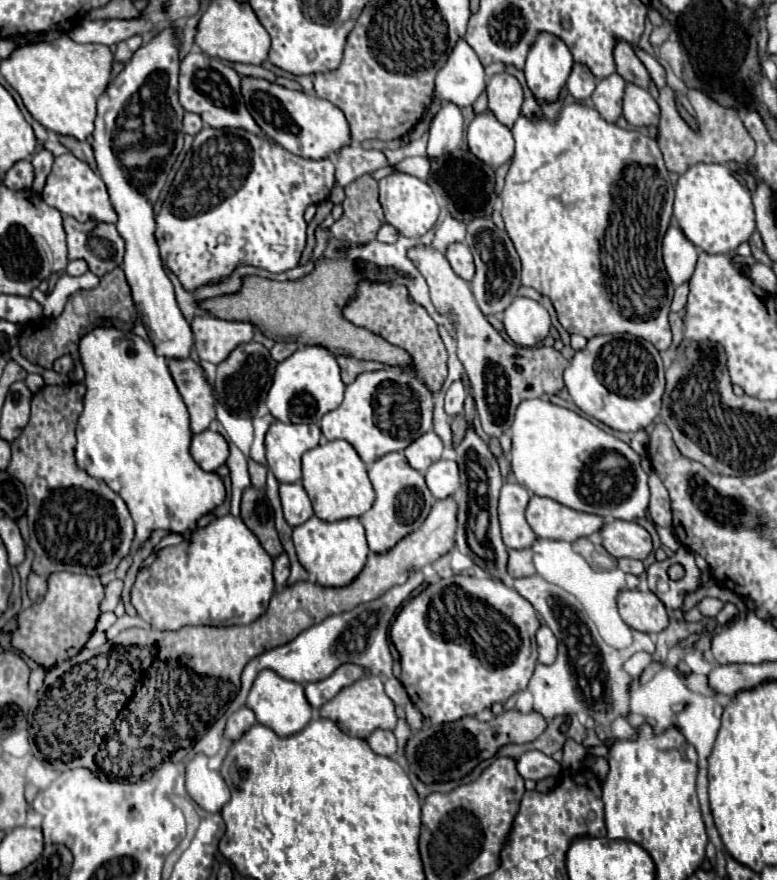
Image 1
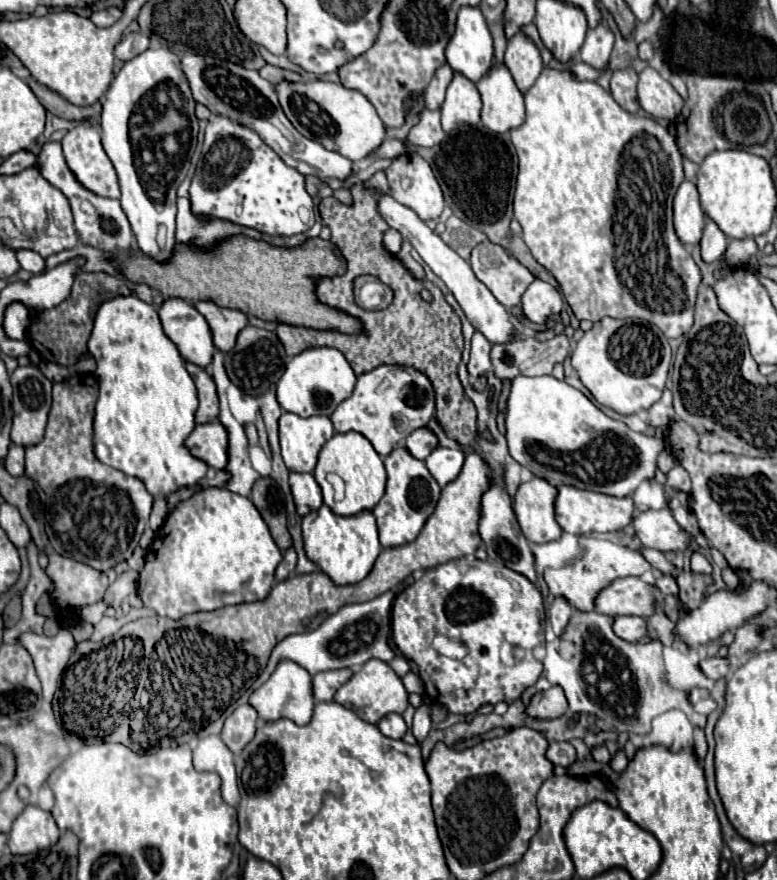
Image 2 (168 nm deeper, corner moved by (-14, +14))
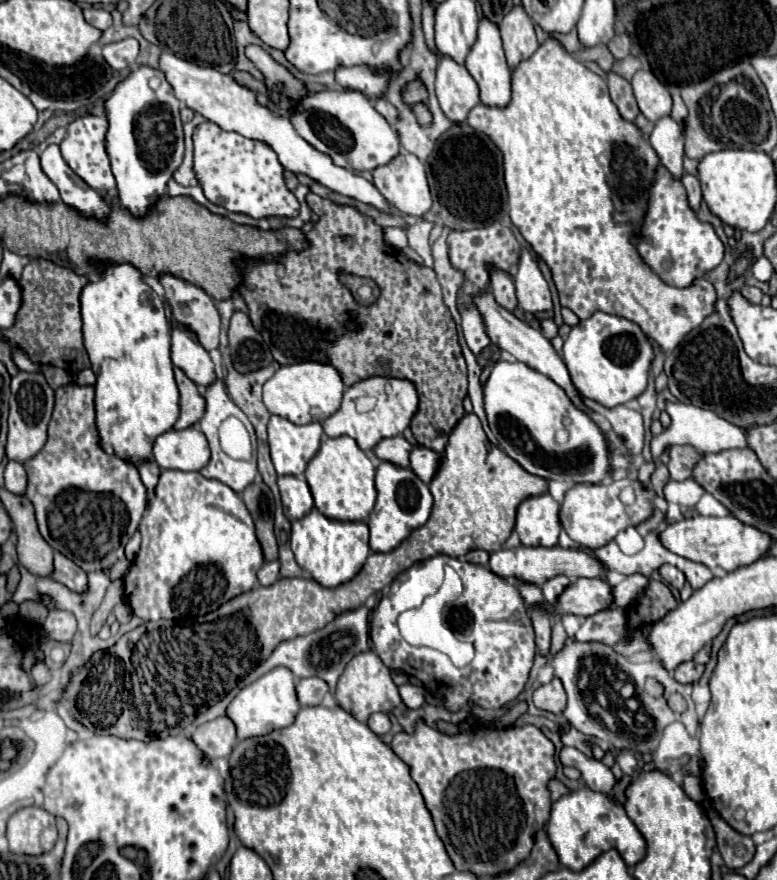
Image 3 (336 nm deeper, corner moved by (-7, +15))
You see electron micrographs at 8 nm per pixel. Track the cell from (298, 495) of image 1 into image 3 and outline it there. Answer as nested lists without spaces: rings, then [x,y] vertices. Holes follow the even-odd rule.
[[[280,476],[278,488],[282,496],[284,514],[288,520],[298,520],[314,508],[314,498],[308,488],[308,482],[300,476]]]

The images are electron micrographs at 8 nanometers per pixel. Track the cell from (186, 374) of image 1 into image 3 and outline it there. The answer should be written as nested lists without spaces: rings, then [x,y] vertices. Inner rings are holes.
[[[174,368],[174,378],[176,378],[178,390],[180,390],[180,416],[174,424],[174,428],[182,430],[182,428],[192,426],[194,422],[198,422],[200,416],[204,416],[206,404],[204,404],[204,398],[198,394],[196,384],[180,368]]]

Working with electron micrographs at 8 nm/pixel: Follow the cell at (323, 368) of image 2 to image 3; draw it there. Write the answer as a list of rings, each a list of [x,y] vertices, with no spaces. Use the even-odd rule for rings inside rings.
[[[300,362],[292,366],[282,366],[264,384],[264,406],[270,414],[282,416],[294,424],[312,424],[332,416],[340,408],[342,394],[344,382],[334,366],[318,362]]]

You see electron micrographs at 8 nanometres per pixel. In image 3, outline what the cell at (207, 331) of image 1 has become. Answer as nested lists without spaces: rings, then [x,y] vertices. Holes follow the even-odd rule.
[[[160,274],[158,282],[166,292],[164,298],[172,308],[174,322],[196,334],[206,350],[218,348],[220,314],[214,300],[202,288],[172,274]]]

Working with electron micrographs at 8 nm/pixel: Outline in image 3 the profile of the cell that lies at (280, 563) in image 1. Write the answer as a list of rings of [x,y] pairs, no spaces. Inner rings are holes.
[[[278,560],[266,562],[266,564],[260,568],[260,572],[258,572],[258,582],[260,582],[262,586],[274,584],[274,582],[278,580],[278,570],[280,570],[280,562],[278,562]]]

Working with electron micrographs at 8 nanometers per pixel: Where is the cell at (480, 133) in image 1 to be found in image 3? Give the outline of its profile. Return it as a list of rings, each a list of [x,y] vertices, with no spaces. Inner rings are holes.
[[[484,16],[480,18],[480,24],[478,24],[478,38],[476,38],[474,46],[470,48],[470,54],[466,56],[466,68],[480,88],[480,102],[482,104],[506,106],[510,102],[510,68],[504,58],[500,32],[498,32],[498,26],[492,24],[492,20],[488,20]]]

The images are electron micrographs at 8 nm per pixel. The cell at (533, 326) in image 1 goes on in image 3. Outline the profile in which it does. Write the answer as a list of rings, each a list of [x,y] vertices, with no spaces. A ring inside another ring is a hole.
[[[522,248],[522,260],[514,274],[514,286],[518,296],[518,306],[524,312],[544,312],[552,310],[552,298],[548,290],[548,282],[544,280],[536,260],[530,256],[526,248]]]

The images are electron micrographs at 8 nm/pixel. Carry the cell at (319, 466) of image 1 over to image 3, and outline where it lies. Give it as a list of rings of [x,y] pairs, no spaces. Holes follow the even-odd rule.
[[[350,436],[324,438],[318,452],[306,466],[306,482],[314,496],[316,508],[326,518],[342,522],[364,522],[374,508],[374,466]]]

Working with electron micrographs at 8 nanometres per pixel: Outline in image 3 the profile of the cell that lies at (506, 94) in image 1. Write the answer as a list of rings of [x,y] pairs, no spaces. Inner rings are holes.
[[[512,6],[512,12],[504,16],[504,20],[500,22],[500,34],[510,68],[532,56],[532,52],[538,48],[534,22],[522,6]]]

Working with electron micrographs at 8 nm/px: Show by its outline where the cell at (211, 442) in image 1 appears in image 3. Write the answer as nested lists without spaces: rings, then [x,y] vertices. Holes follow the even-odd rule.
[[[186,428],[186,430],[168,430],[160,434],[152,448],[154,460],[160,468],[174,468],[174,470],[200,470],[210,460],[208,442],[204,434]]]

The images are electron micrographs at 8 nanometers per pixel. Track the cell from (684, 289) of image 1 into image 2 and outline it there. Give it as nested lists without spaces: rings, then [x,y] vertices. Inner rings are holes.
[[[707,219],[703,239],[701,239],[701,259],[705,263],[713,263],[725,251],[727,251],[727,237],[723,235],[723,231],[711,219]]]

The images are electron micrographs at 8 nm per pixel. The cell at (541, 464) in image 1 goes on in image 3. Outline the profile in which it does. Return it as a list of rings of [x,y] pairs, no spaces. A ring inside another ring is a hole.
[[[498,360],[496,364],[492,364],[490,376],[484,384],[484,408],[488,416],[488,426],[494,438],[498,440],[498,446],[530,474],[542,476],[546,480],[560,480],[560,482],[566,482],[568,486],[596,484],[612,476],[606,438],[602,430],[596,426],[596,422],[590,416],[586,416],[586,412],[576,408],[560,386],[556,386],[544,374],[528,368],[524,362]],[[558,430],[568,430],[570,438],[566,444],[556,442]]]

